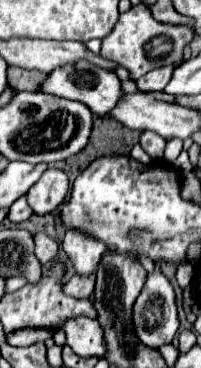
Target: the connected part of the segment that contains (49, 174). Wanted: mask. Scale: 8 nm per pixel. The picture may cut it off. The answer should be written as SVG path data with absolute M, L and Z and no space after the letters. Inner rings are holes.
M46 170L42 178L28 190L26 198L34 214L46 216L62 206L70 196L70 182L62 170Z

